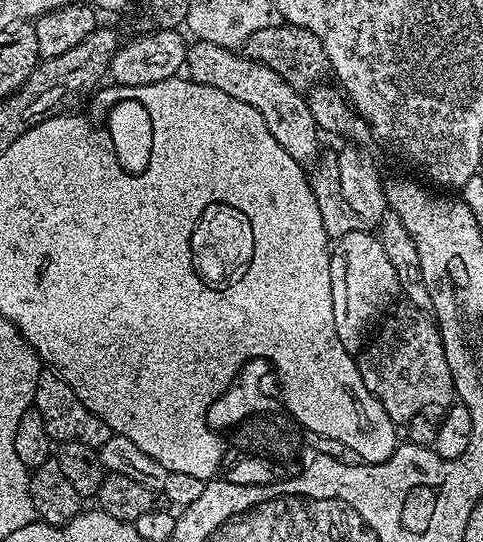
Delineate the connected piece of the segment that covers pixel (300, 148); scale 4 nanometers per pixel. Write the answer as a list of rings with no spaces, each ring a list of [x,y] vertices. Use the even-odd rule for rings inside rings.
[[[195,40],[187,48],[185,72],[189,80],[216,87],[216,91],[224,91],[224,95],[232,95],[232,99],[240,99],[240,103],[248,103],[248,107],[256,107],[260,115],[264,115],[264,123],[268,123],[268,131],[276,135],[276,143],[296,159],[303,167],[317,162],[320,157],[318,136],[320,130],[310,110],[310,102],[299,90],[291,87],[272,67],[264,67],[264,63],[256,63],[251,57],[233,49],[225,49],[216,43]]]

